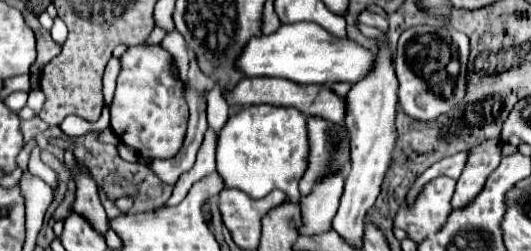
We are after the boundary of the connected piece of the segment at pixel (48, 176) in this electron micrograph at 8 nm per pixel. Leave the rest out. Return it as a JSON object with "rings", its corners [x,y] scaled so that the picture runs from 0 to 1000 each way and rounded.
{"rings":[[[66,586],[60,602],[55,645],[62,649],[62,693],[75,705],[100,753],[107,741],[109,705],[107,693],[85,657],[75,629],[75,594]]]}

